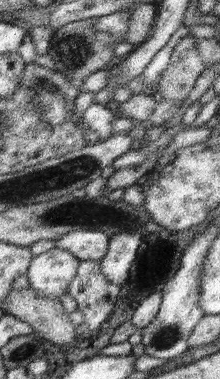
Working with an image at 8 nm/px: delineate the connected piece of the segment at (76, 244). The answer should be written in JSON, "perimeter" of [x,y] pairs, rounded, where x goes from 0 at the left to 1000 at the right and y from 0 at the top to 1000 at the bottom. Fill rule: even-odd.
{"perimeter":[[[459,609],[309,612],[255,633],[255,652],[309,660],[364,689],[459,686],[491,657],[500,623]]]}

